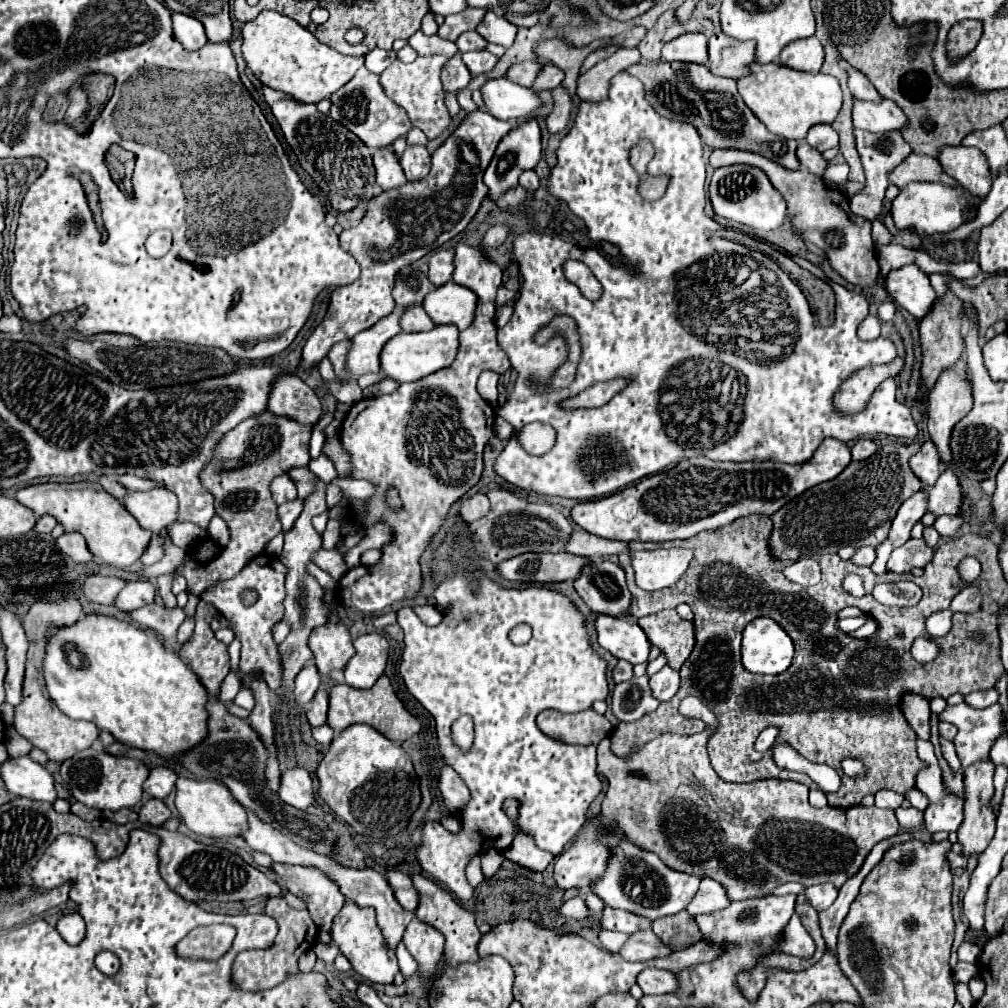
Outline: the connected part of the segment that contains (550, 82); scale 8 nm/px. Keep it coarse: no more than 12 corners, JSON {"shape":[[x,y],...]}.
{"shape":[[552,64],[538,72],[532,90],[552,90],[564,80],[564,72]]}

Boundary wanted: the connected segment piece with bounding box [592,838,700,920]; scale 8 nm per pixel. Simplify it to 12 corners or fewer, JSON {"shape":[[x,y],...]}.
{"shape":[[612,840],[592,890],[608,906],[656,920],[682,912],[698,876]]}

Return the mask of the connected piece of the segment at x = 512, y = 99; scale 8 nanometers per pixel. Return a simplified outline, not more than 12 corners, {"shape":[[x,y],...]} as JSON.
{"shape":[[508,78],[488,80],[482,98],[500,120],[530,116],[540,100]]}

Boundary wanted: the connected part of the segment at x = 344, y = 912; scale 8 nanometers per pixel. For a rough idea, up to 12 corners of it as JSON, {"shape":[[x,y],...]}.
{"shape":[[346,902],[330,934],[354,972],[392,984],[394,952],[374,908]]}

